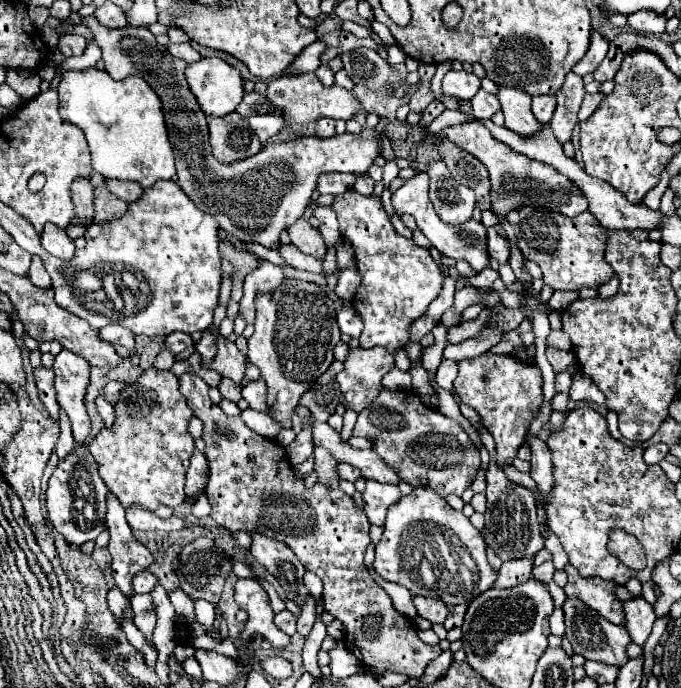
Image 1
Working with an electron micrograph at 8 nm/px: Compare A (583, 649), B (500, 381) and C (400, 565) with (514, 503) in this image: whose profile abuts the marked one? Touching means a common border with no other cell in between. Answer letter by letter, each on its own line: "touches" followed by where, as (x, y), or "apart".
A: apart
B: touches (493, 443)
C: touches (484, 540)

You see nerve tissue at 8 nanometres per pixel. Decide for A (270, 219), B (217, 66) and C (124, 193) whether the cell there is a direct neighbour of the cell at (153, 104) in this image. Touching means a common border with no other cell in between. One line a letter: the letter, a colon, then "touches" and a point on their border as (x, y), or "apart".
A: touches (161, 107)
B: apart
C: touches (127, 180)

